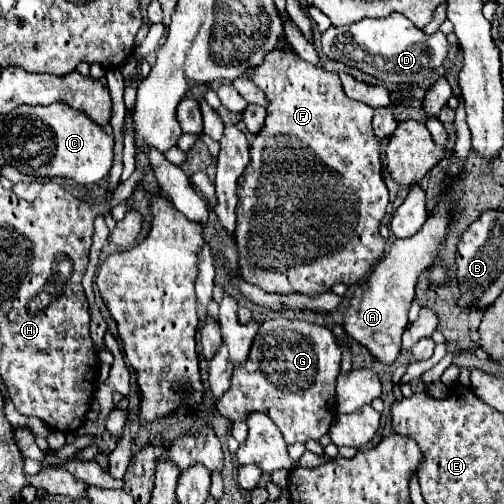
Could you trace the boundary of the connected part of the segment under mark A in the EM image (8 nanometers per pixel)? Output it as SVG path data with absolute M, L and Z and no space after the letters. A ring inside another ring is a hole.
M447 201L439 203L439 207L425 221L425 225L421 227L419 233L415 233L413 237L407 237L407 239L395 239L391 249L383 255L383 259L377 263L377 267L369 275L369 279L355 289L347 309L343 313L345 333L353 341L363 345L383 365L391 365L399 355L401 335L407 327L407 311L415 297L417 277L425 269L429 269L435 255L439 253L443 239L447 237L449 221L451 221L447 215L449 209L451 209L451 203L447 203Z

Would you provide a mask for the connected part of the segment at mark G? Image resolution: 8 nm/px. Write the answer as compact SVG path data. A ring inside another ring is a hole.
M283 317L271 319L261 323L249 361L237 367L229 391L217 401L217 411L233 423L245 421L251 413L265 413L289 445L305 443L307 439L319 441L337 415L335 381L339 371L341 349L327 327Z

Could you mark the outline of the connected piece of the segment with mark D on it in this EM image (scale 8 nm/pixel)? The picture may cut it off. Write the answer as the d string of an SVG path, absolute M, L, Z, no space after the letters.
M391 13L385 19L363 19L341 29L329 27L321 35L321 49L327 59L355 67L367 75L381 79L383 83L417 85L443 65L449 43L441 31L425 35L407 17L401 17L401 13Z

